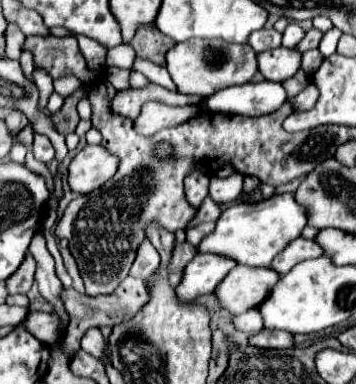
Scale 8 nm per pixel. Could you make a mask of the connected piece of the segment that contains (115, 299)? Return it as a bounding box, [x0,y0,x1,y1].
[61,275,149,357]

